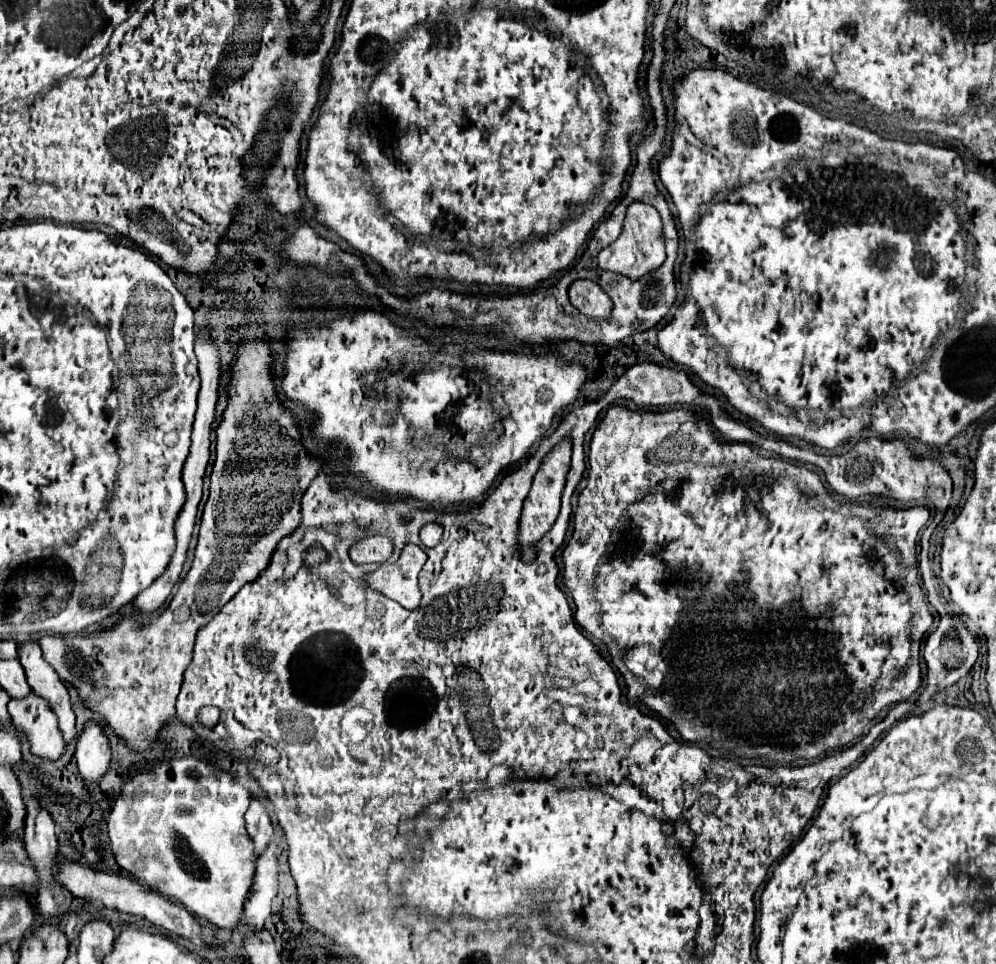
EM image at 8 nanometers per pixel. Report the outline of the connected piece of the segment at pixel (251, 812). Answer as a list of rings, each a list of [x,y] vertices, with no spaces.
[[[252,800],[248,812],[246,812],[246,828],[248,828],[248,834],[252,836],[254,840],[254,846],[256,846],[256,854],[260,854],[264,848],[266,848],[266,842],[270,842],[272,838],[272,818],[270,814],[266,812],[264,804],[258,802],[258,800]]]

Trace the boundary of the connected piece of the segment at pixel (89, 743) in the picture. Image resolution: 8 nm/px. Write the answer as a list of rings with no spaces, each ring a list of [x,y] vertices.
[[[88,720],[84,724],[84,730],[76,738],[76,754],[74,756],[78,762],[80,774],[88,784],[100,780],[100,776],[108,770],[110,740],[98,722]]]

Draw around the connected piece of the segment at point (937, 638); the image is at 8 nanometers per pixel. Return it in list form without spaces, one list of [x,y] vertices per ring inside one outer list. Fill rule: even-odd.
[[[940,620],[938,628],[926,638],[924,644],[924,660],[928,666],[928,692],[930,696],[938,690],[944,690],[948,686],[952,686],[954,682],[958,682],[962,676],[966,676],[970,672],[970,668],[976,662],[976,636],[966,628],[966,626],[956,626],[952,620]]]

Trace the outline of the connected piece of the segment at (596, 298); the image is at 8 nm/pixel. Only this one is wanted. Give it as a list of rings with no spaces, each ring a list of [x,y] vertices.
[[[585,279],[574,281],[572,296],[574,296],[574,306],[582,314],[588,314],[596,320],[612,316],[612,300],[597,283]]]

